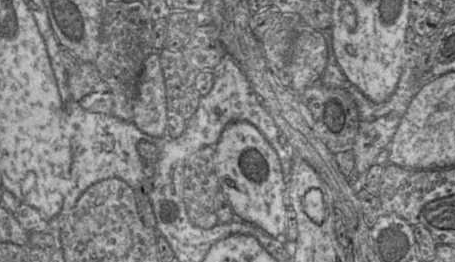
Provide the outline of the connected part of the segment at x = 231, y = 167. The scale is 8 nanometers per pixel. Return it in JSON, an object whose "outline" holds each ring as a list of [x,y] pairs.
{"outline":[[[236,121],[224,128],[214,150],[214,167],[220,188],[236,219],[254,224],[274,238],[282,238],[287,211],[285,183],[278,155],[270,143],[251,123]]]}

